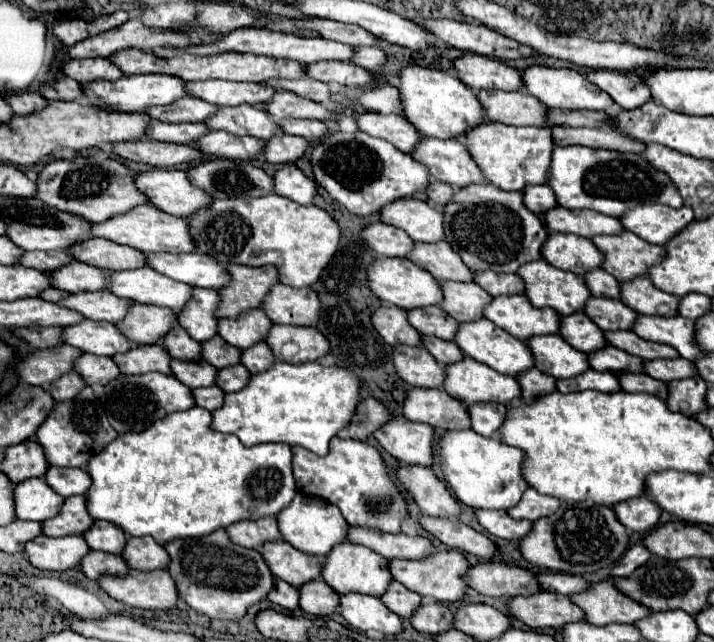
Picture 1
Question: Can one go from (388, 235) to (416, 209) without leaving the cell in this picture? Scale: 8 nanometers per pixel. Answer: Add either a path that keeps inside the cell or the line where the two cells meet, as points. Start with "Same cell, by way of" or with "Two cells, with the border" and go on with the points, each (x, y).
Two cells, with the border (381, 220), (386, 224), (391, 224), (392, 226), (396, 226), (396, 228), (405, 230), (415, 240), (415, 242)

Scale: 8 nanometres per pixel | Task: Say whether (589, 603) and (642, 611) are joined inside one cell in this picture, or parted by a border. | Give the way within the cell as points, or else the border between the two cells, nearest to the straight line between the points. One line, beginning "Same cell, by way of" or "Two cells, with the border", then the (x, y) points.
Same cell, by way of (597, 614), (623, 617)

